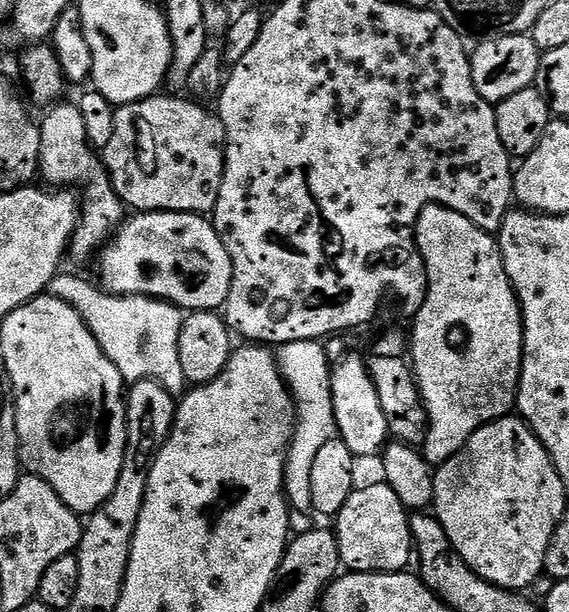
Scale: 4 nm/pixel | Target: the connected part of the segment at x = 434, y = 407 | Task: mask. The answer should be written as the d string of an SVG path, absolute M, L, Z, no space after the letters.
M440 204L426 205L416 223L416 245L428 270L428 293L422 306L414 313L413 320L416 321L413 322L412 334L410 333L410 365L420 390L420 399L428 414L428 436L422 445L422 455L429 464L439 466L445 464L454 454L458 454L458 450L462 450L466 442L470 442L470 438L479 428L495 420L502 420L505 416L513 415L516 408L516 393L520 386L520 371L524 361L524 314L520 310L520 299L516 297L510 278L506 274L497 237L493 233L482 230L461 212L456 212L452 208L443 208Z

